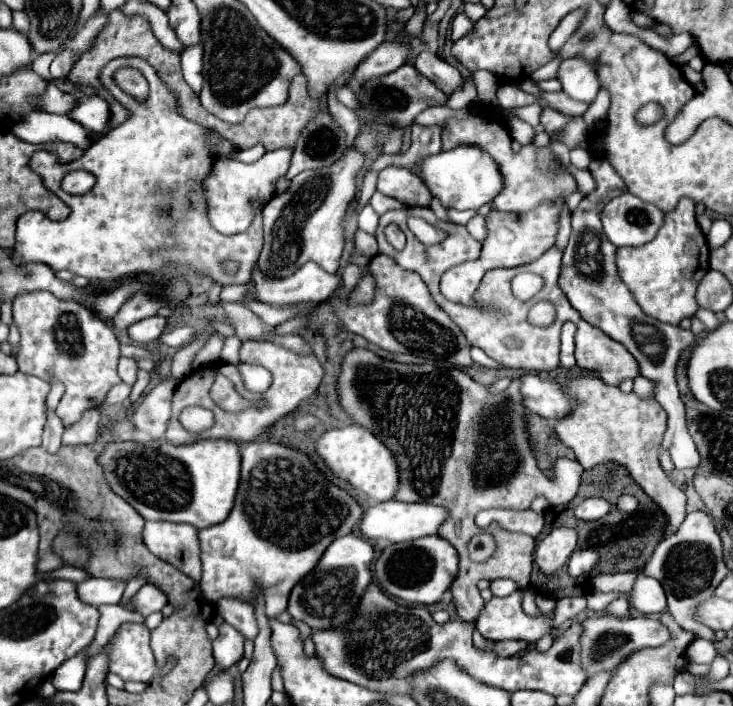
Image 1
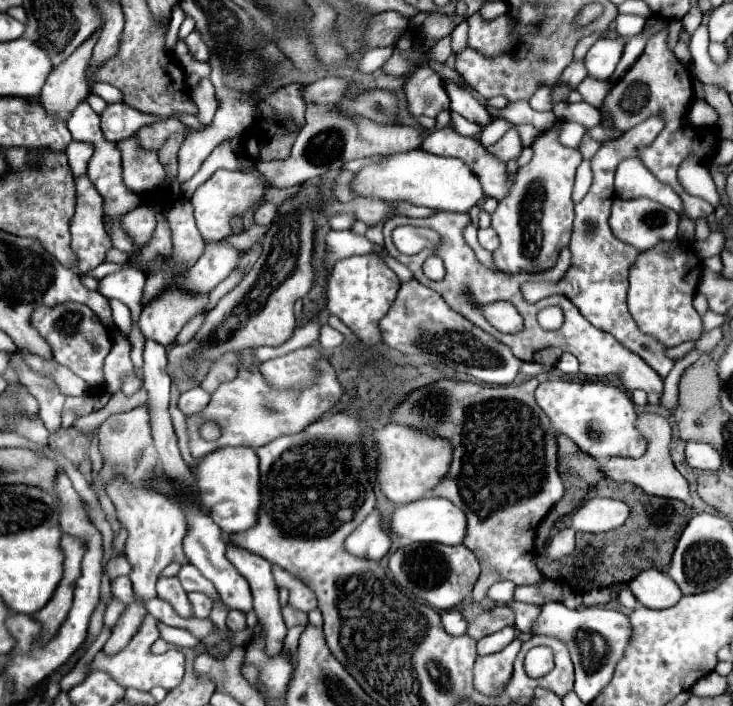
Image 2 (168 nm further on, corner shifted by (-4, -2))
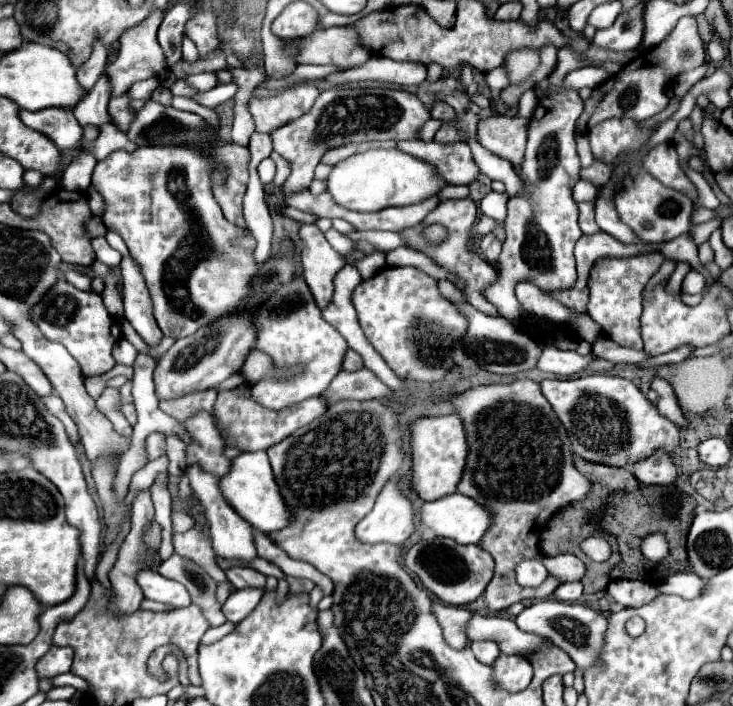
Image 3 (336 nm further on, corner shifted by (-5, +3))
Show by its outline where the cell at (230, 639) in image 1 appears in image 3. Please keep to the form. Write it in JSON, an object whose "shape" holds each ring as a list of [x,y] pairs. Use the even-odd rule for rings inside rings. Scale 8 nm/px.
{"shape":[[[241,588],[241,590],[235,590],[233,594],[229,594],[227,602],[223,604],[225,618],[229,622],[233,622],[233,624],[241,622],[259,604],[261,596],[263,596],[263,588]]]}

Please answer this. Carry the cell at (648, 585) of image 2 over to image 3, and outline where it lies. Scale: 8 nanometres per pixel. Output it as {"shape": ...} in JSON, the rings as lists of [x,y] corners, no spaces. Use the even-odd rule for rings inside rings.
{"shape":[[[679,572],[679,574],[671,574],[667,576],[661,584],[659,584],[659,590],[663,594],[679,594],[683,598],[697,598],[701,594],[705,586],[705,580],[699,578],[697,574],[685,574],[685,572]]]}

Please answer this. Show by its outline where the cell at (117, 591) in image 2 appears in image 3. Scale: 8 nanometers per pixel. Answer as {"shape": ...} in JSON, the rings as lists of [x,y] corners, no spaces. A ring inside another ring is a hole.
{"shape":[[[143,570],[137,576],[137,584],[141,586],[147,600],[155,600],[155,602],[169,604],[175,608],[183,608],[183,606],[191,604],[191,598],[189,598],[185,586],[161,576],[155,570]]]}

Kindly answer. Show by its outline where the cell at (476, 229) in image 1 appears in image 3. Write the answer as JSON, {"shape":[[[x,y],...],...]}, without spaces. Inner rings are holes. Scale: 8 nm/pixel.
{"shape":[[[487,234],[481,238],[479,242],[479,252],[483,254],[483,258],[489,262],[489,264],[495,264],[499,260],[499,254],[501,254],[501,242],[495,240],[493,234]]]}

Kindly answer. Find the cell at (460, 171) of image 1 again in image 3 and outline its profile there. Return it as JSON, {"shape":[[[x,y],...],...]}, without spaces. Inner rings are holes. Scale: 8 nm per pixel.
{"shape":[[[393,148],[393,150],[367,150],[333,166],[327,178],[327,192],[333,200],[349,210],[377,212],[389,206],[407,206],[421,202],[445,188],[445,180],[437,178],[433,166]]]}

